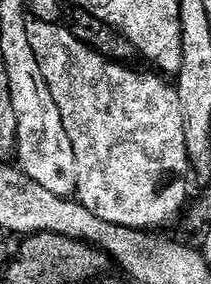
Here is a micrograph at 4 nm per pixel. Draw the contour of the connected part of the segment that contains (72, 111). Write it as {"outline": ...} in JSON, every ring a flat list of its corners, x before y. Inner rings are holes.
{"outline":[[30,17,26,24,32,53,36,53,36,61,40,61,40,73,48,89,52,89,52,97,56,97,60,117,64,117,64,129,68,129,68,141,72,141,76,153,77,202,82,203,88,213,96,213,100,221,112,221,112,225,124,225,137,231,162,229,160,227,172,222,178,214,179,218,188,203,182,175,189,176,192,168,177,86,173,82,165,83,161,74,133,71,133,66,105,59,101,53,72,37,61,22,49,23]]}

